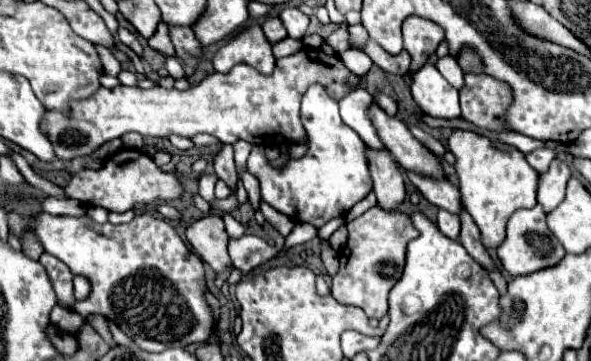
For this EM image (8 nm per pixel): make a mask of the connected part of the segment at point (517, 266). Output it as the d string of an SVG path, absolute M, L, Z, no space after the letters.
M538 205L532 209L520 209L510 217L508 227L506 227L506 239L498 247L498 259L502 263L502 269L514 277L528 275L528 273L534 273L534 271L544 269L544 267L552 267L564 255L566 255L564 247L550 233L550 229L546 225L546 213Z

